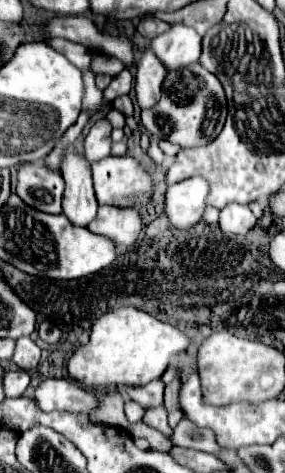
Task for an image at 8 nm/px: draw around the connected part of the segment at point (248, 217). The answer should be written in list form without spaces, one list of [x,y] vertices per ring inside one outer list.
[[[230,203],[220,211],[220,229],[222,233],[246,235],[256,225],[256,217],[246,205]]]

